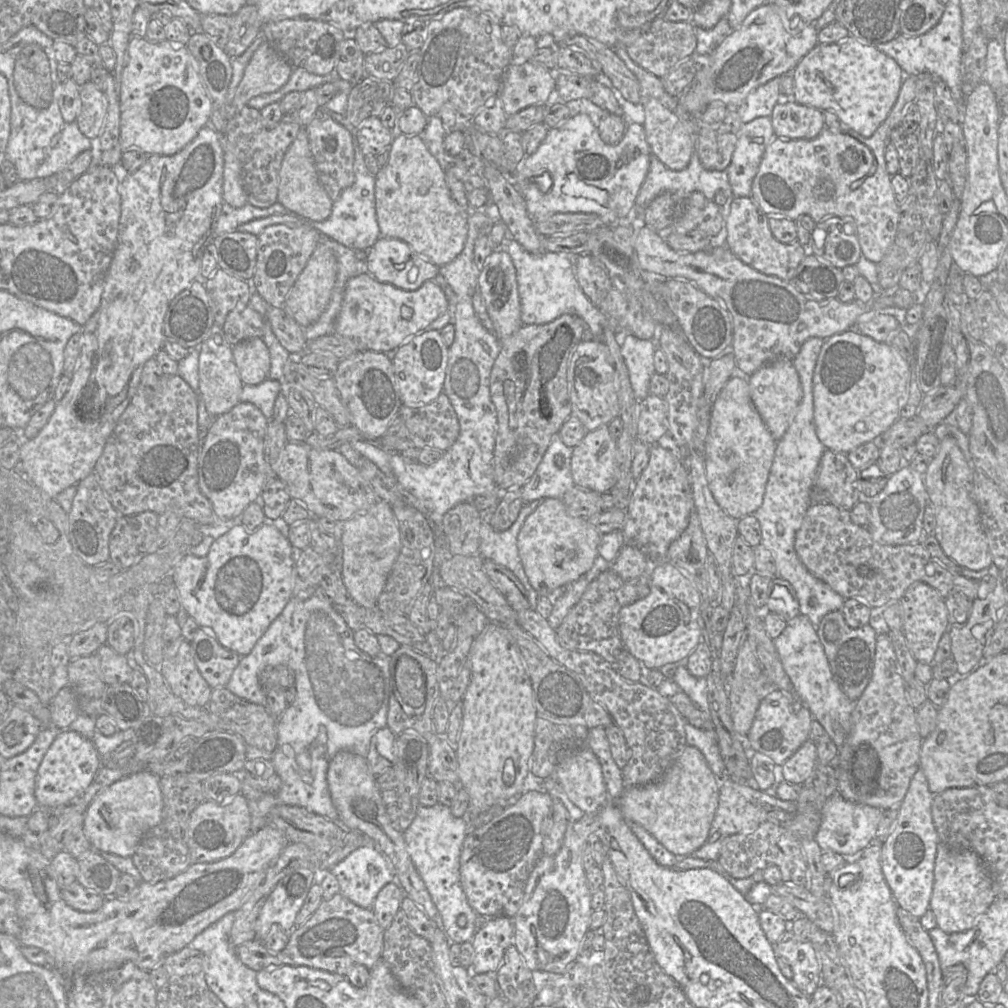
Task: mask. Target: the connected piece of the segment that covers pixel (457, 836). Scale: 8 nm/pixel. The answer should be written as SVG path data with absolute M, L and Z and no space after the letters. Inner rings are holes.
M437 803L431 807L419 805L415 818L403 833L410 858L441 915L442 929L450 942L458 944L471 942L477 930L478 914L468 903L460 876L460 854L469 830L466 818L453 816L449 807ZM459 915L467 918L464 927L457 924Z

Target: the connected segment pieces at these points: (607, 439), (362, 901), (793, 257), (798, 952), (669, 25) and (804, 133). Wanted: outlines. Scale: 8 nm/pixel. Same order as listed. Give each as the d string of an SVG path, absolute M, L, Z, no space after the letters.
M608 425L586 433L583 440L572 449L571 474L576 486L601 494L616 484L616 444Z
M362 846L352 851L346 858L330 869L337 878L340 893L359 907L372 909L380 890L388 883L394 882L395 871L390 860L377 846Z
M735 197L730 206L722 233L725 246L742 262L755 270L769 276L791 281L798 266L807 254L807 248L797 240L785 244L778 241L769 227L769 216L766 215L752 197Z
M789 928L774 945L776 956L782 956L792 970L792 982L806 996L811 997L822 984L820 962L809 941L795 939Z
M655 18L640 35L625 47L628 56L640 67L658 78L666 75L679 63L695 55L697 39L694 24L691 21L667 21Z
M780 100L770 116L776 137L786 140L813 139L825 128L823 112L814 107Z

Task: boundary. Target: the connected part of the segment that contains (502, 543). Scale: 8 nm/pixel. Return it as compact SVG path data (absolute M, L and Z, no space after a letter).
M538 499L524 504L515 522L510 528L504 531L496 531L490 524L491 517L498 504L495 503L489 508L480 511L481 526L479 555L483 559L490 559L513 572L528 594L528 601L531 610L536 609L539 594L532 587L525 574L518 552L517 539L525 519L541 504L543 500L544 499Z

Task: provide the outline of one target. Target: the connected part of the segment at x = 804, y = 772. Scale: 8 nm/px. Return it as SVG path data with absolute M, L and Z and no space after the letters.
M807 740L781 767L778 767L779 779L790 784L806 784L811 780L817 764L816 744Z

